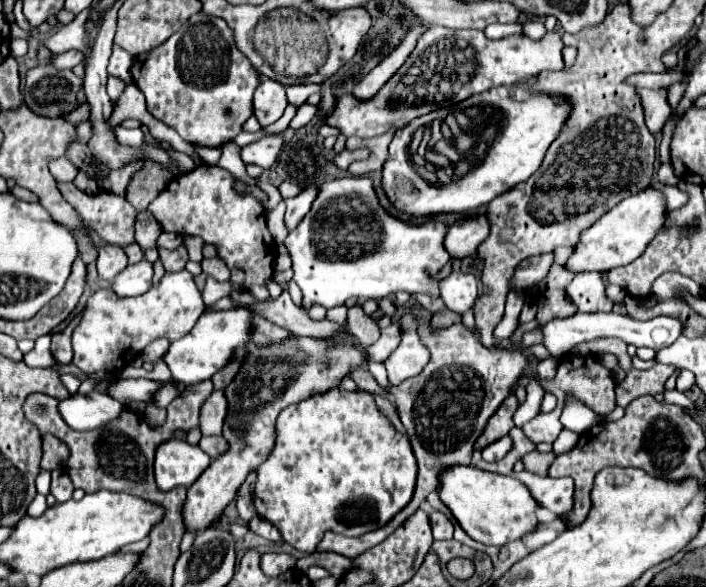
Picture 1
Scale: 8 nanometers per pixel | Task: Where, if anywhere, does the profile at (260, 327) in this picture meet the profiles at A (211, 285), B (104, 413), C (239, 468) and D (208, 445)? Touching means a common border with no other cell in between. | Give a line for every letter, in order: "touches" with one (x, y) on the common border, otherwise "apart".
A: apart
B: apart
C: touches (269, 343)
D: apart

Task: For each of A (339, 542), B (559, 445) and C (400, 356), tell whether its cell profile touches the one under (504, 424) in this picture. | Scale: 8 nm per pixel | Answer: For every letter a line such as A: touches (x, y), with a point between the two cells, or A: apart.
A: touches (489, 418)
B: apart
C: apart

